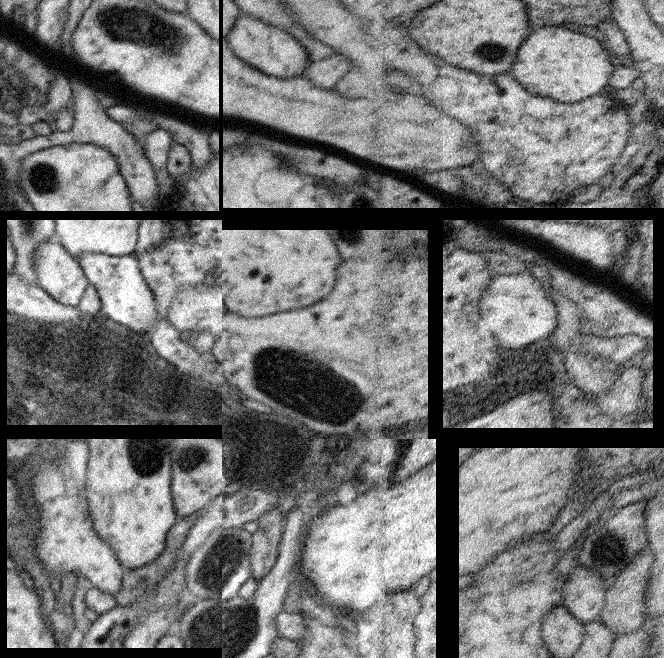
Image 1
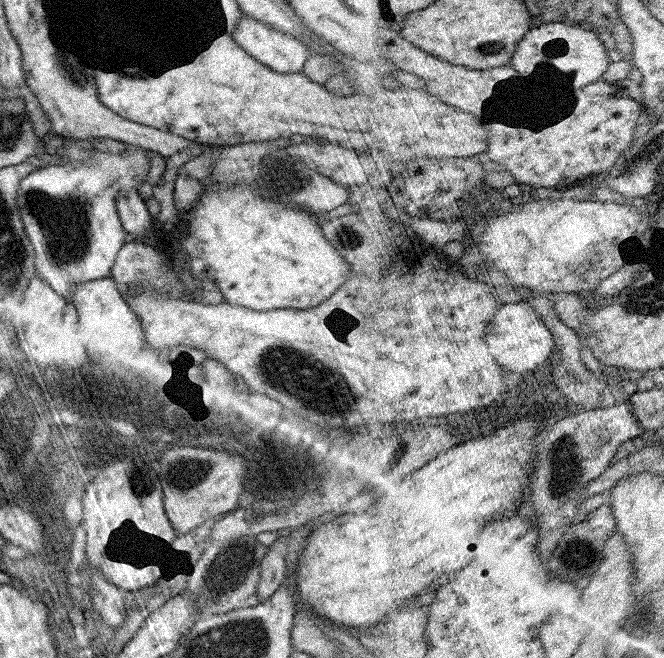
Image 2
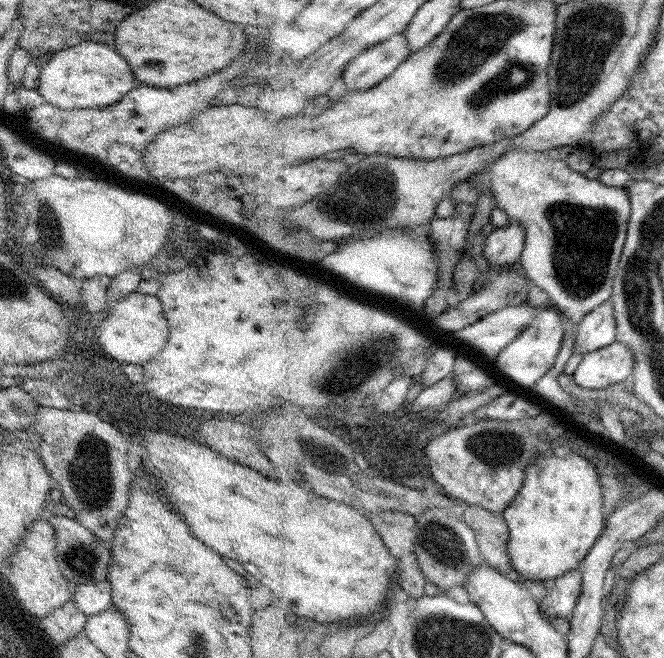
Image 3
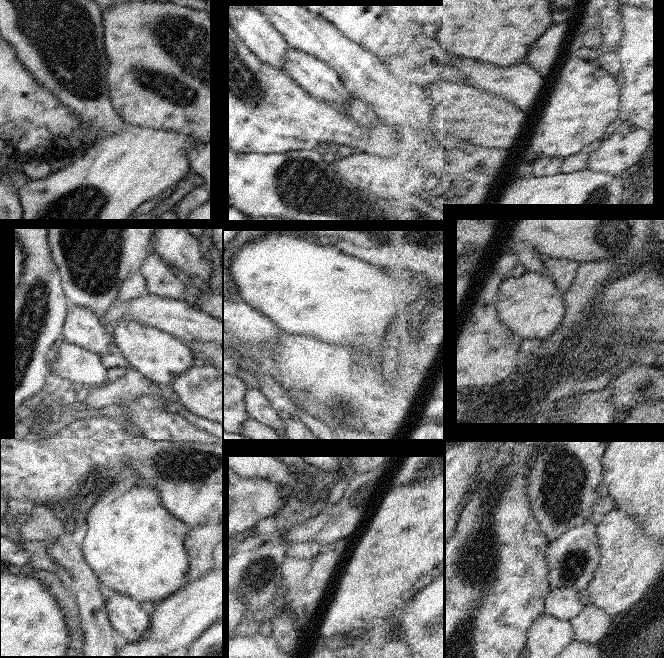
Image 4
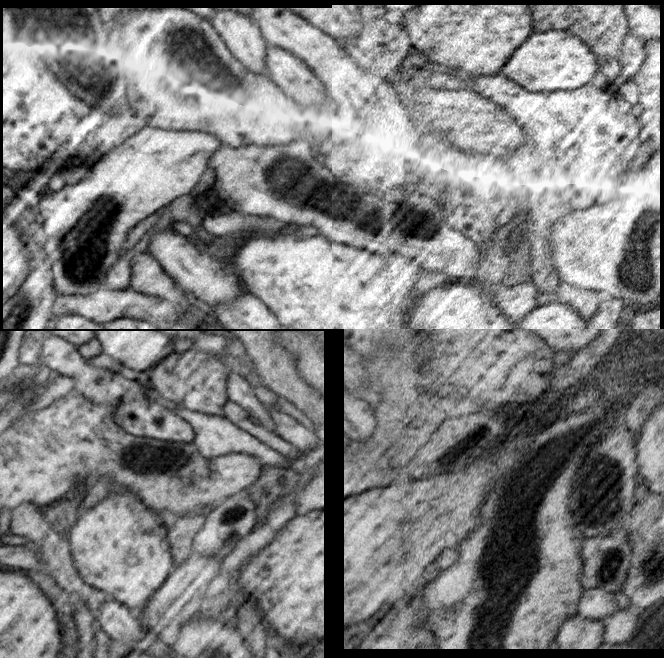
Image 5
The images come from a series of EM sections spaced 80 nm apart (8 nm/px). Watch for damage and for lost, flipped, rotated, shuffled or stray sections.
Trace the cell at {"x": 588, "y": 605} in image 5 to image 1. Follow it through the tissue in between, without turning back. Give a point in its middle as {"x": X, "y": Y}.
{"x": 586, "y": 591}

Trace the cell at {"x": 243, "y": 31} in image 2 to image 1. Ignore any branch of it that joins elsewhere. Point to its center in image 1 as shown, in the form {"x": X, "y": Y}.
{"x": 271, "y": 49}

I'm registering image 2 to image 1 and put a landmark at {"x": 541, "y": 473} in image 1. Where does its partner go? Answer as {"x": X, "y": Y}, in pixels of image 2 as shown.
{"x": 511, "y": 473}

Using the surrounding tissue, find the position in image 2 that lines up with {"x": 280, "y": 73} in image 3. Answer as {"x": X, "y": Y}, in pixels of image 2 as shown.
{"x": 369, "y": 58}

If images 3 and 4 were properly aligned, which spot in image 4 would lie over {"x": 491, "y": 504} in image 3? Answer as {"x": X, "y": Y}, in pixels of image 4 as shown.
{"x": 199, "y": 523}

